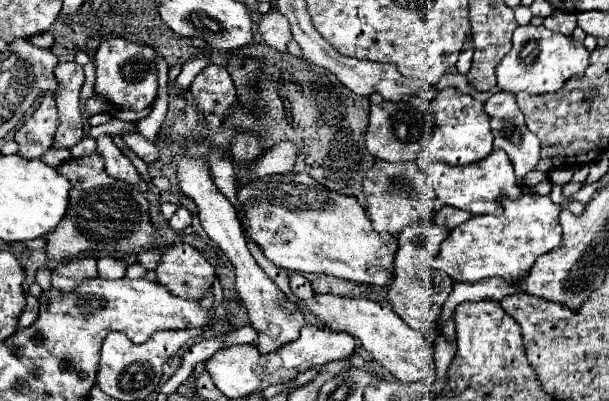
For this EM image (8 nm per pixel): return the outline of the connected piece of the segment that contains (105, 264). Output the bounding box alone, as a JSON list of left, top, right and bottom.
[97,256,127,280]

